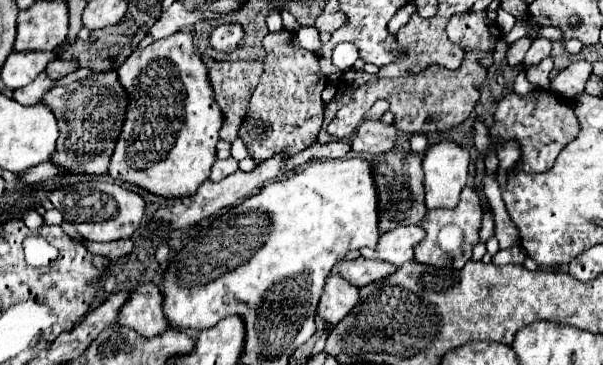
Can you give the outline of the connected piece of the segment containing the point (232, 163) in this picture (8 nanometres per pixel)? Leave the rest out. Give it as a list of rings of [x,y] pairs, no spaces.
[[[229,157],[229,159],[223,159],[223,161],[215,161],[213,163],[213,169],[211,169],[211,181],[221,181],[223,177],[227,177],[227,175],[231,175],[231,173],[235,173],[239,167],[239,161],[237,159],[233,159],[233,157]]]

